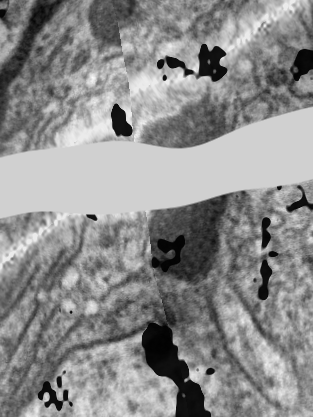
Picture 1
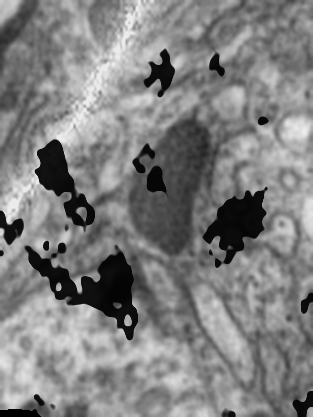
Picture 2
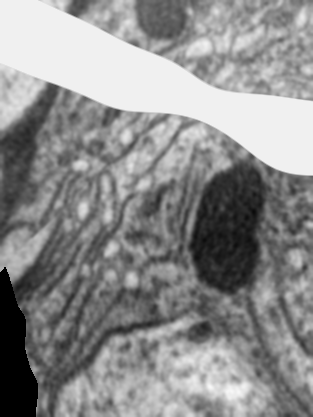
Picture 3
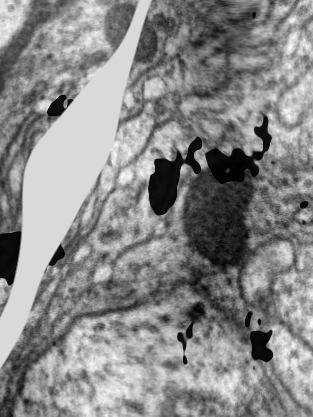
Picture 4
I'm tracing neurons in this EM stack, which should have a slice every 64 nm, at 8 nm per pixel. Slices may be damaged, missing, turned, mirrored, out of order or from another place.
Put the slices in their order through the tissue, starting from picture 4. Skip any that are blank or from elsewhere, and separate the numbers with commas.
4, 3, 1, 2

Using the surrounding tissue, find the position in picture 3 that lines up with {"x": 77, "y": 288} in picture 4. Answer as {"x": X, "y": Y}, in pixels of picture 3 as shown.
{"x": 109, "y": 291}

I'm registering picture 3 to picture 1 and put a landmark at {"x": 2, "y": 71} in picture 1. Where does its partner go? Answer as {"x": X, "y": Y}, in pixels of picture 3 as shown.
{"x": 30, "y": 118}

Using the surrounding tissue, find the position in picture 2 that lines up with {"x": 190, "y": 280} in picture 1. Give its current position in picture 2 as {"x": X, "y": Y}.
{"x": 164, "y": 248}

